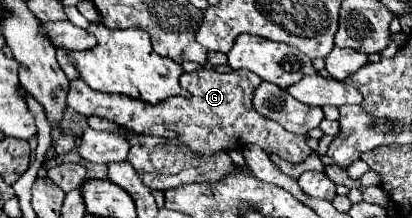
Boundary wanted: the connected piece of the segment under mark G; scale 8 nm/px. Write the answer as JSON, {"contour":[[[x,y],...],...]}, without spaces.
{"contour":[[[202,68],[198,72],[192,74],[182,74],[180,78],[180,86],[184,90],[190,92],[190,98],[182,98],[182,96],[174,96],[172,100],[164,100],[164,104],[158,106],[150,106],[150,104],[140,104],[140,100],[128,100],[128,96],[108,96],[102,92],[96,92],[92,88],[88,88],[88,84],[84,84],[82,78],[74,80],[70,84],[68,90],[68,106],[74,108],[76,112],[84,114],[84,116],[100,116],[106,118],[110,122],[116,122],[120,126],[126,126],[138,134],[144,136],[164,136],[164,138],[178,138],[180,142],[188,144],[188,148],[192,148],[194,152],[220,152],[220,150],[234,150],[234,148],[242,148],[248,144],[258,144],[266,154],[278,154],[280,158],[288,160],[288,162],[302,162],[308,154],[312,154],[312,150],[306,146],[306,138],[304,136],[296,136],[286,132],[280,124],[262,118],[254,108],[252,108],[252,92],[256,90],[256,86],[262,80],[250,72],[250,70],[234,70],[230,74],[220,74],[216,70],[208,70]]]}

